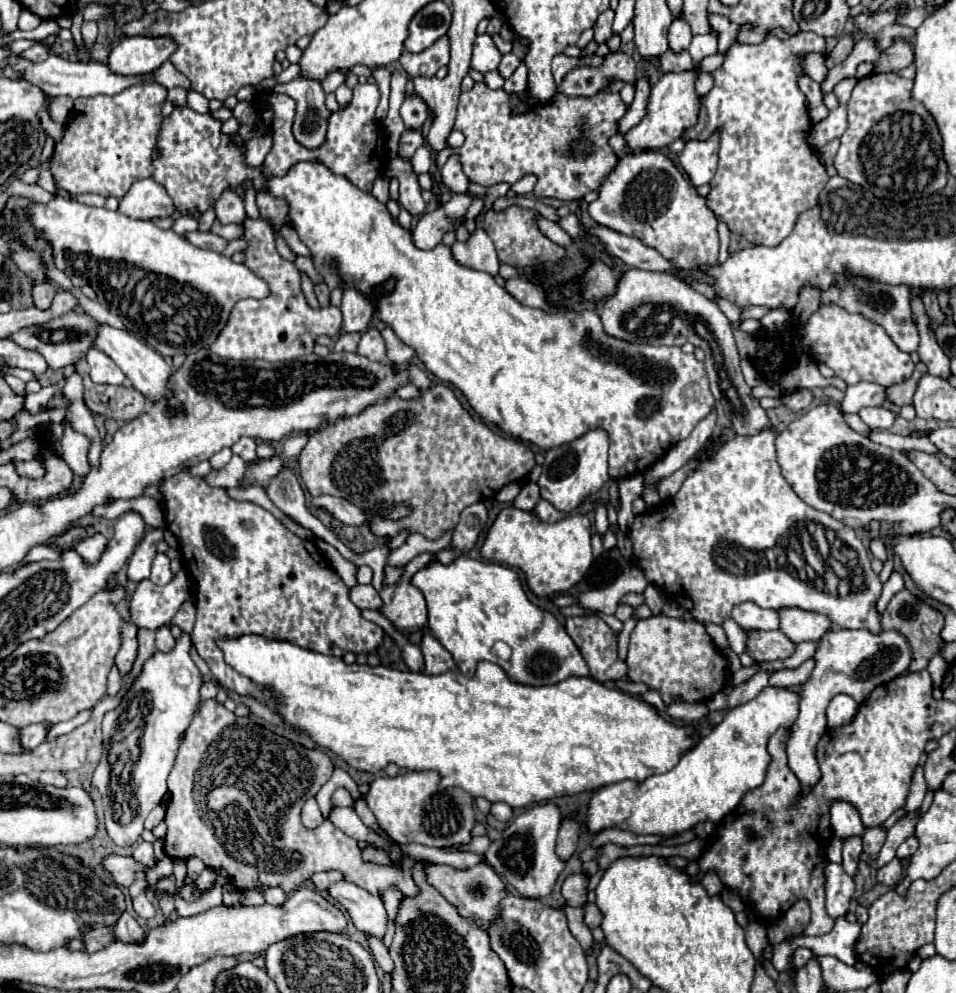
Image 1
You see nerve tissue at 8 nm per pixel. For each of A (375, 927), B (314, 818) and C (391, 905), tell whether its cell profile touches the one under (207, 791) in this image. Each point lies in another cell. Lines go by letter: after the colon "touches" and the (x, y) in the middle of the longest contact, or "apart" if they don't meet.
A: touches (363, 888)
B: touches (300, 817)
C: touches (393, 888)

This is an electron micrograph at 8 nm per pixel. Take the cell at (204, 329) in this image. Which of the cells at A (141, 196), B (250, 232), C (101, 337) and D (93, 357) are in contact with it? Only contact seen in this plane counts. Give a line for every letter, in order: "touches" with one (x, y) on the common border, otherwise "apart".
A: touches (132, 218)
B: touches (245, 298)
C: touches (146, 343)
D: apart

